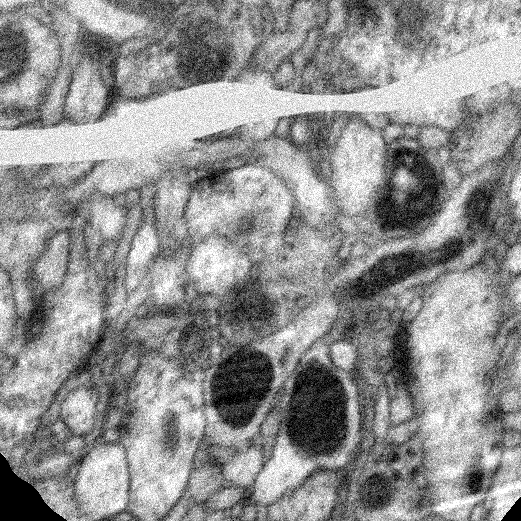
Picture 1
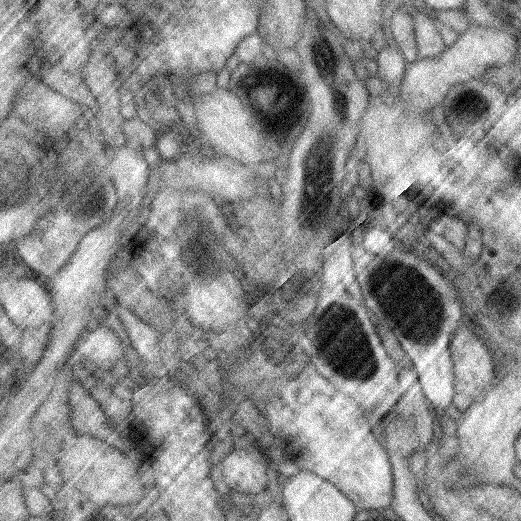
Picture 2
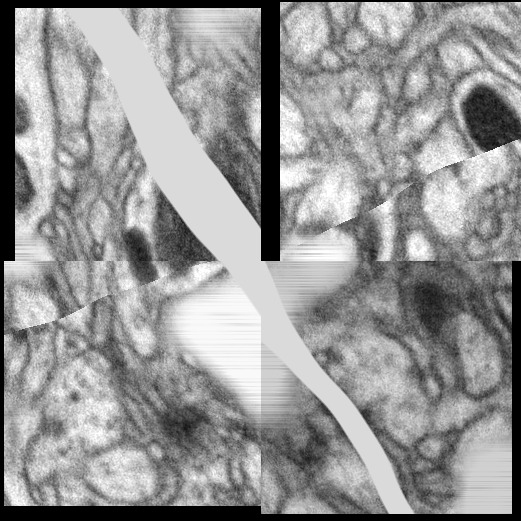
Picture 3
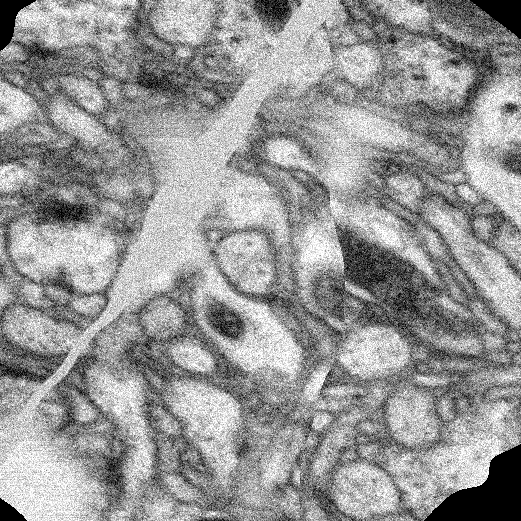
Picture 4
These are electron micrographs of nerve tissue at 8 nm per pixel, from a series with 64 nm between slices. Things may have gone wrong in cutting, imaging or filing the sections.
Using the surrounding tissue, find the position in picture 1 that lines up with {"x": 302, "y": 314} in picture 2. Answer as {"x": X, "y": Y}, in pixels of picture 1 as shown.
{"x": 236, "y": 337}

